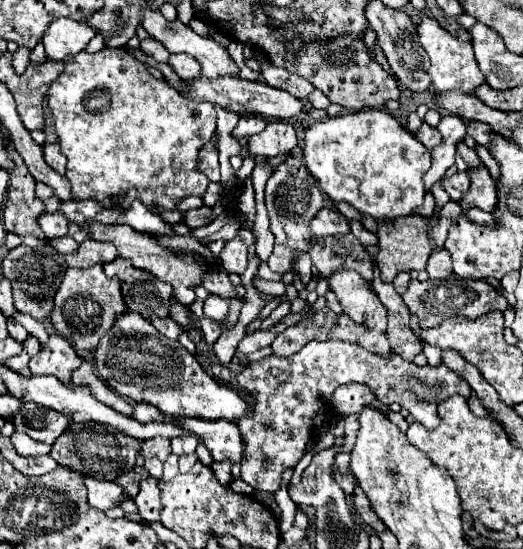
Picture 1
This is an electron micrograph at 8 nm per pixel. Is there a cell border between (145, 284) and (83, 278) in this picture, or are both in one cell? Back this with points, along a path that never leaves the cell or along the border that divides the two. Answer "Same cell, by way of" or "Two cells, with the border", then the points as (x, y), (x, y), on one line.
Two cells, with the border (103, 266), (105, 274), (108, 277), (112, 278), (116, 276), (117, 280), (120, 280), (122, 297), (124, 298), (124, 303), (126, 304), (127, 310)

